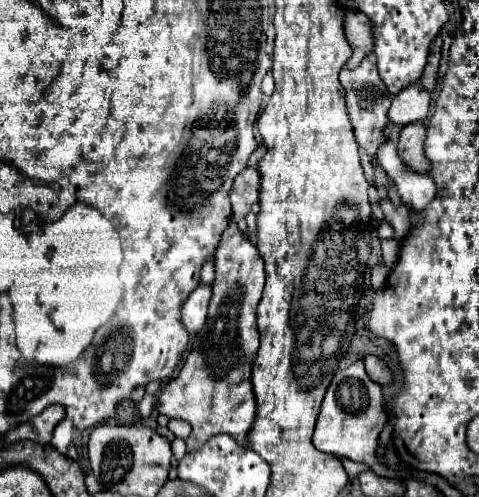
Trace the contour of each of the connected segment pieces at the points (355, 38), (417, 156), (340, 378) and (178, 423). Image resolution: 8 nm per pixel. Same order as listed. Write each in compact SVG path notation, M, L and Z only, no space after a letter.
M347 11L345 19L343 19L343 27L345 27L345 37L353 49L353 55L347 61L347 67L355 69L363 61L363 57L373 51L371 23L369 23L369 17L365 13Z
M409 123L401 129L399 157L405 165L409 165L417 173L425 173L429 169L429 163L425 161L425 155L423 155L423 143L425 143L423 123Z
M357 361L349 365L345 371L337 371L321 405L315 433L313 433L313 445L319 451L325 451L329 455L335 455L339 459L347 457L351 461L359 461L369 465L377 475L383 477L395 477L395 471L389 471L383 463L377 459L377 441L379 433L385 427L385 411L383 411L383 397L381 387L373 383L363 367L363 361Z
M171 419L167 427L169 427L177 437L181 437L181 439L187 439L189 433L191 433L191 425L189 425L187 421L181 421L181 419Z

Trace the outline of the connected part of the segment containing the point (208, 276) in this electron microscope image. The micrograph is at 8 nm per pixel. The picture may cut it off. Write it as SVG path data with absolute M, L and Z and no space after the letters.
M207 257L207 259L205 259L205 265L201 267L201 283L211 285L211 283L213 283L213 277L215 277L215 265L213 265L213 257Z

